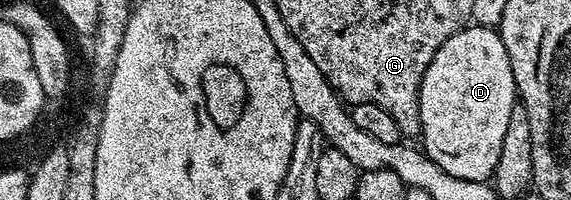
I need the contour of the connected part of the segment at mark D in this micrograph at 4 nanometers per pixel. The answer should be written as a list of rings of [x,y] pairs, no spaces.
[[[470,24],[435,52],[435,60],[427,68],[421,81],[421,132],[420,145],[425,155],[443,172],[459,176],[459,180],[489,182],[495,164],[499,164],[499,151],[503,149],[503,135],[507,132],[507,120],[511,120],[511,108],[518,101],[517,85],[500,33],[488,26]]]

